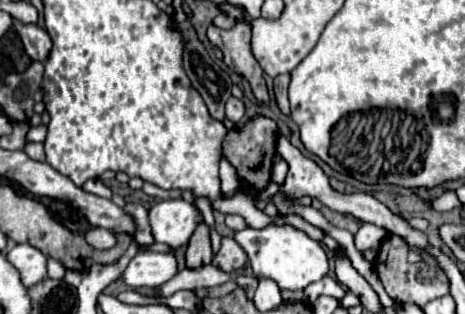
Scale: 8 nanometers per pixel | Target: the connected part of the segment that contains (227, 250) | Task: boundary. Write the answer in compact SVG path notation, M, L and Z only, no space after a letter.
M222 238L220 268L226 272L234 272L234 270L242 268L244 262L246 262L246 252L232 238Z

